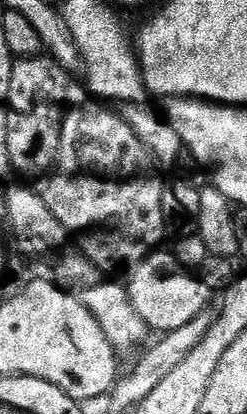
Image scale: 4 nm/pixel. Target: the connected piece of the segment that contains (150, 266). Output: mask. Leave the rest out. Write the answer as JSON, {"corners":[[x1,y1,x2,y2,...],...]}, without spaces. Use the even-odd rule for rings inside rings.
{"corners":[[153,251,130,270,131,278,125,281,127,297,137,315,145,321,151,331,162,335,185,327,185,323,197,319,197,315,208,312,213,291,193,275,192,270,176,259,174,252]]}

